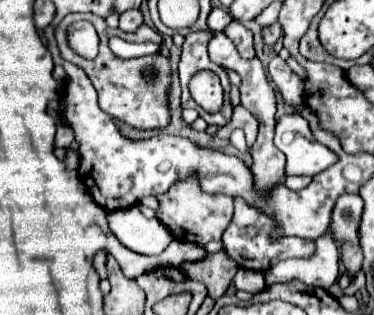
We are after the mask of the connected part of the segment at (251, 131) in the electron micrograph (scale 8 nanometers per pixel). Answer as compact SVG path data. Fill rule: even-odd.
M237 105L237 107L233 109L231 121L229 121L217 135L219 135L221 139L229 139L231 131L237 129L237 127L241 127L241 129L245 131L245 135L247 135L247 145L253 145L253 143L255 143L255 137L257 137L257 121L255 121L255 117L253 117L243 105Z

